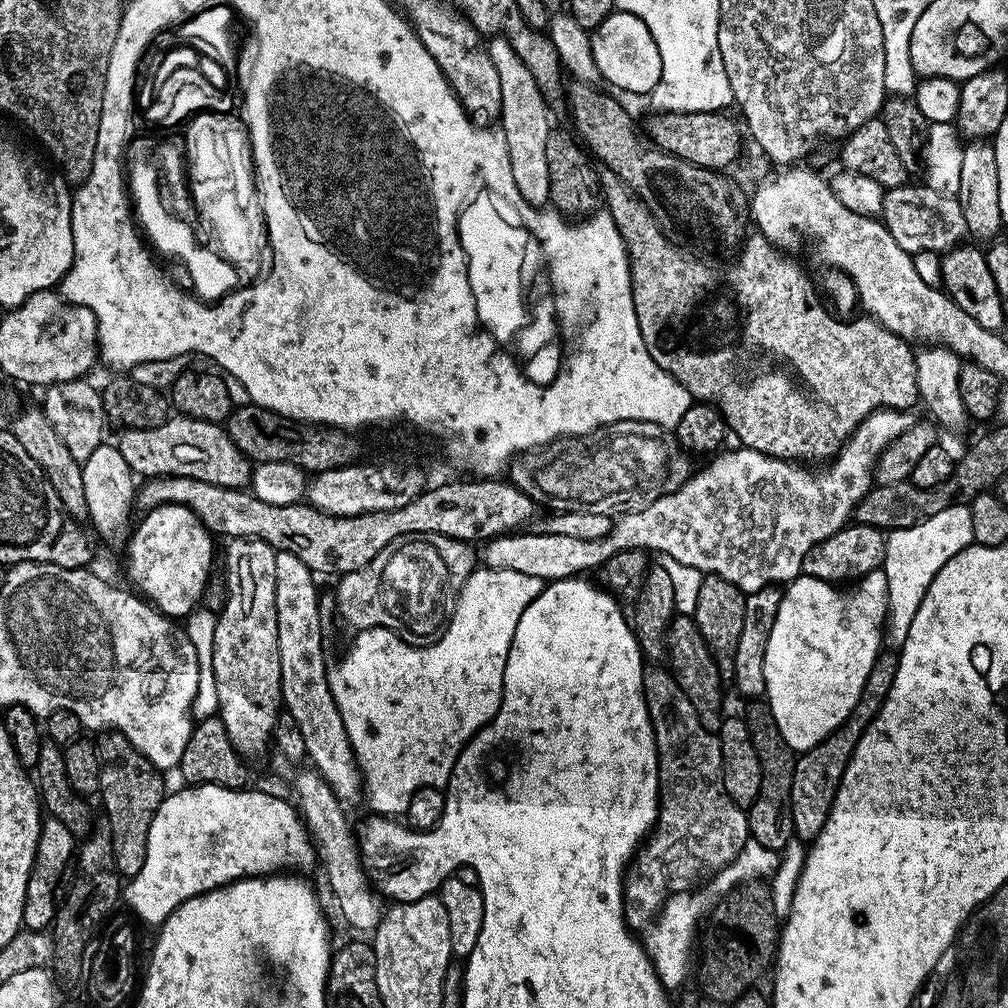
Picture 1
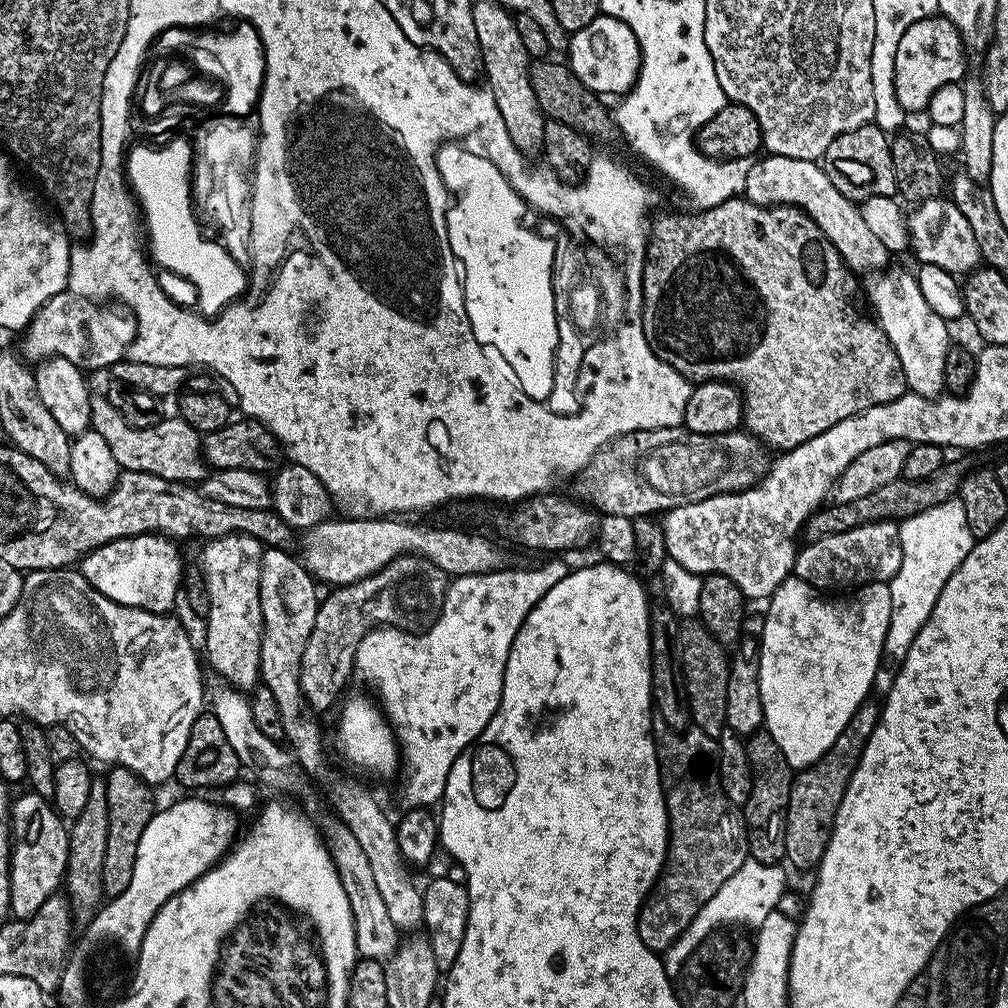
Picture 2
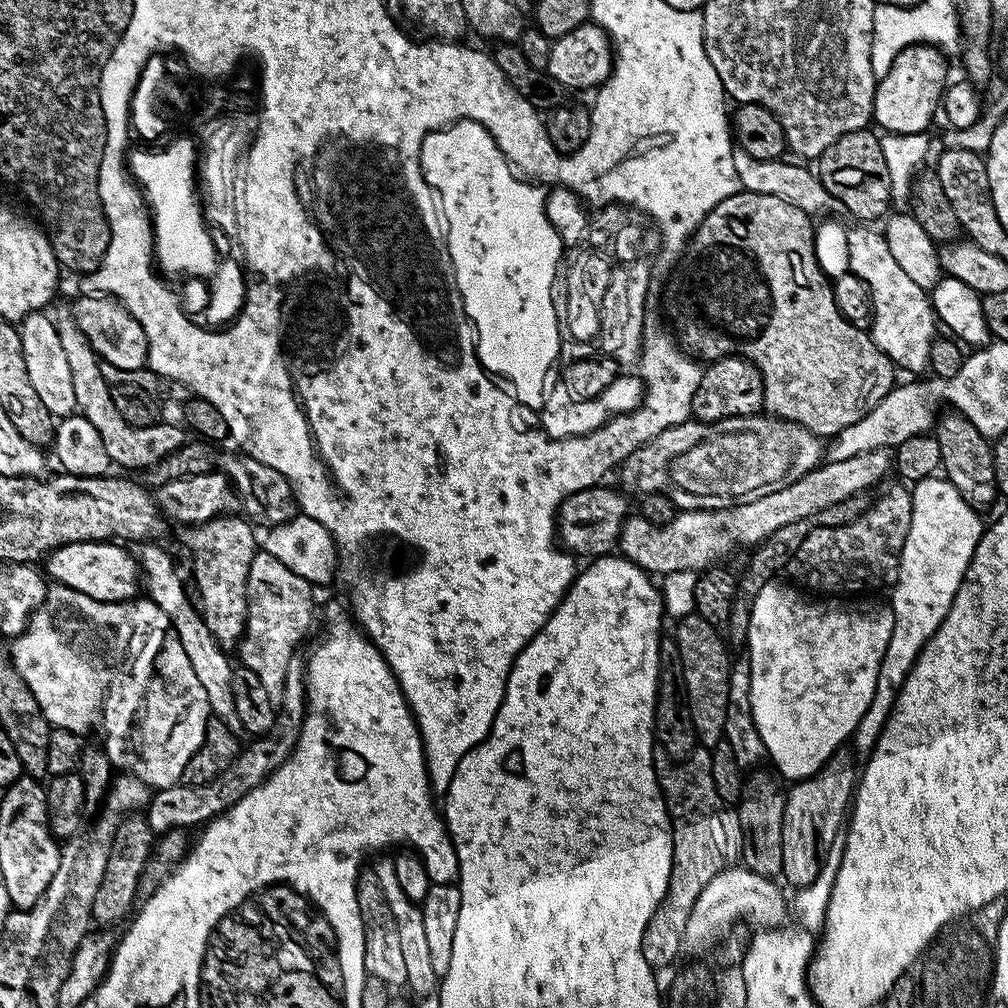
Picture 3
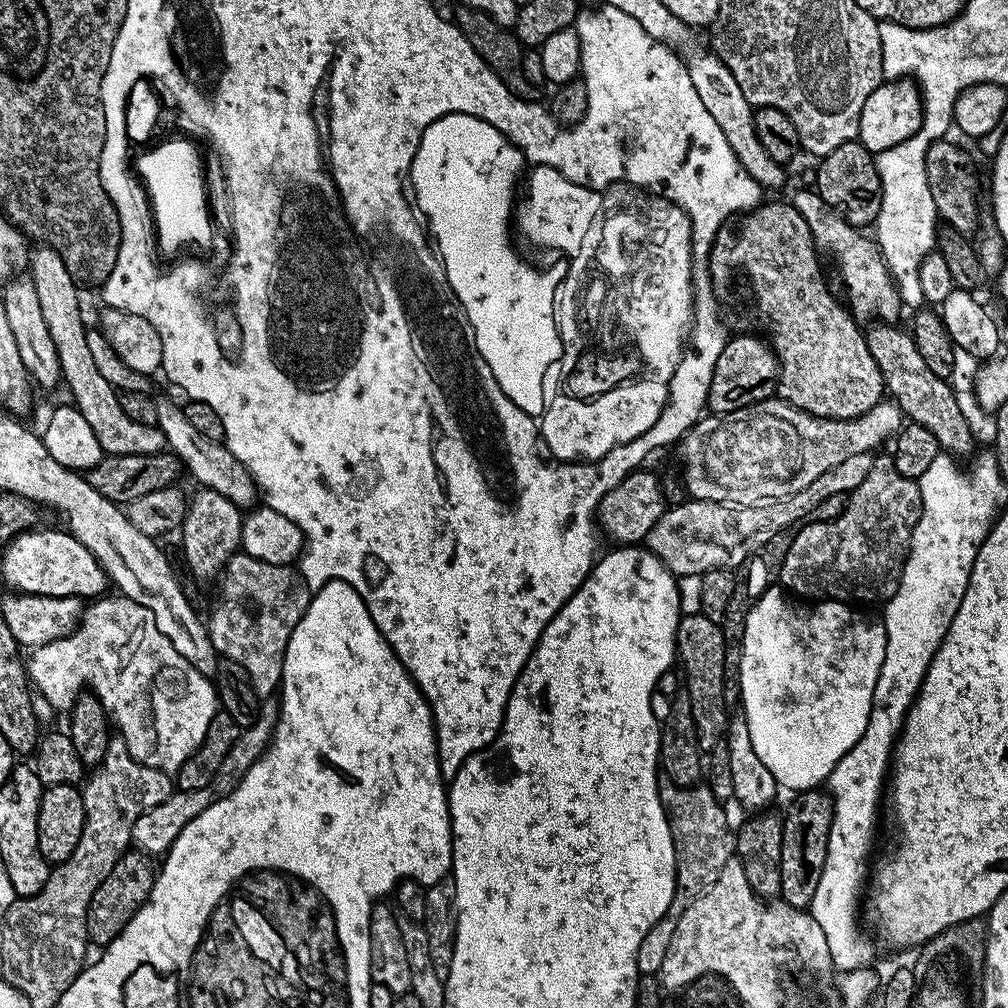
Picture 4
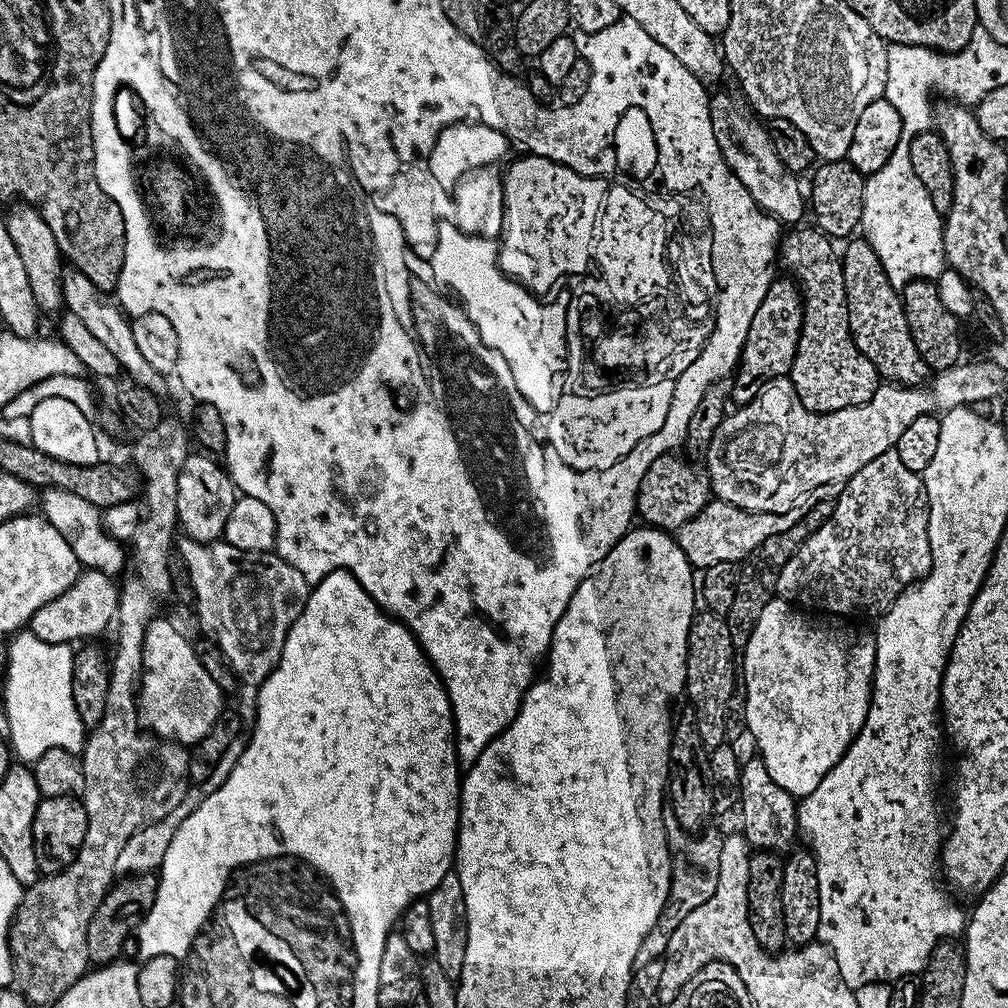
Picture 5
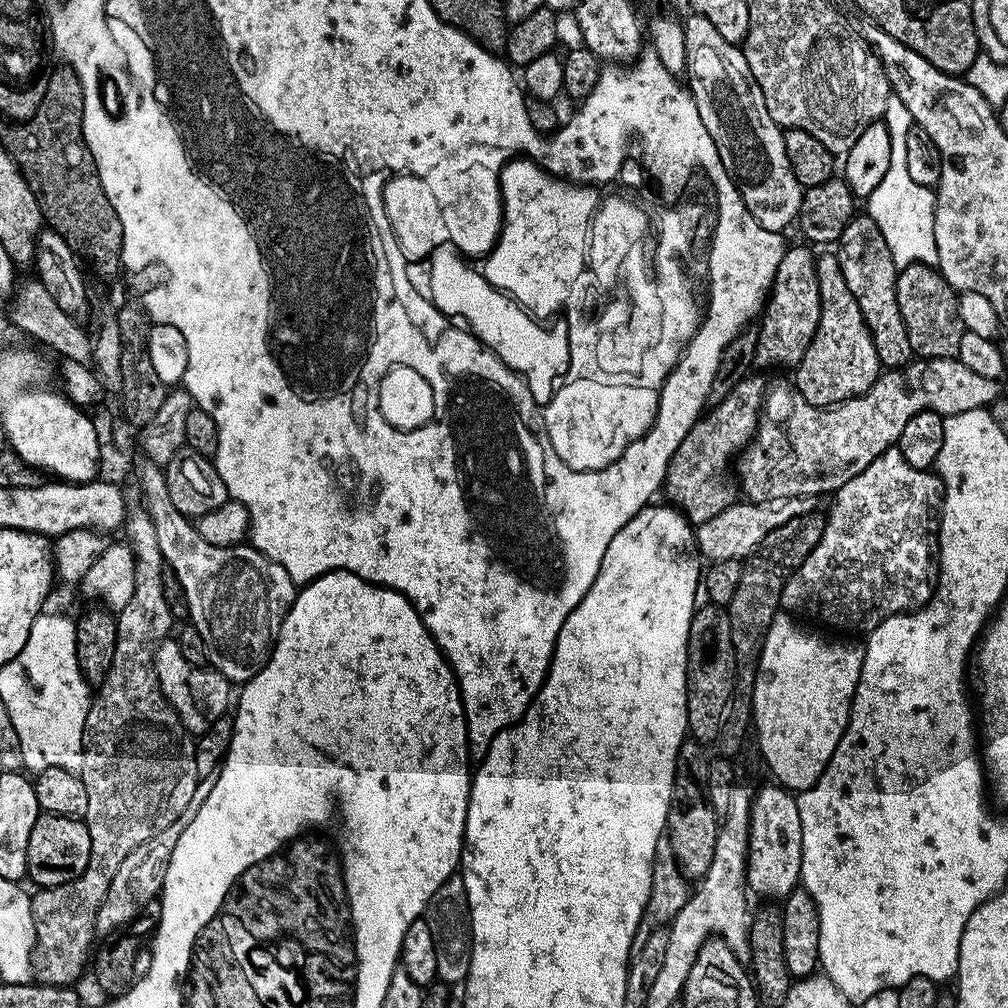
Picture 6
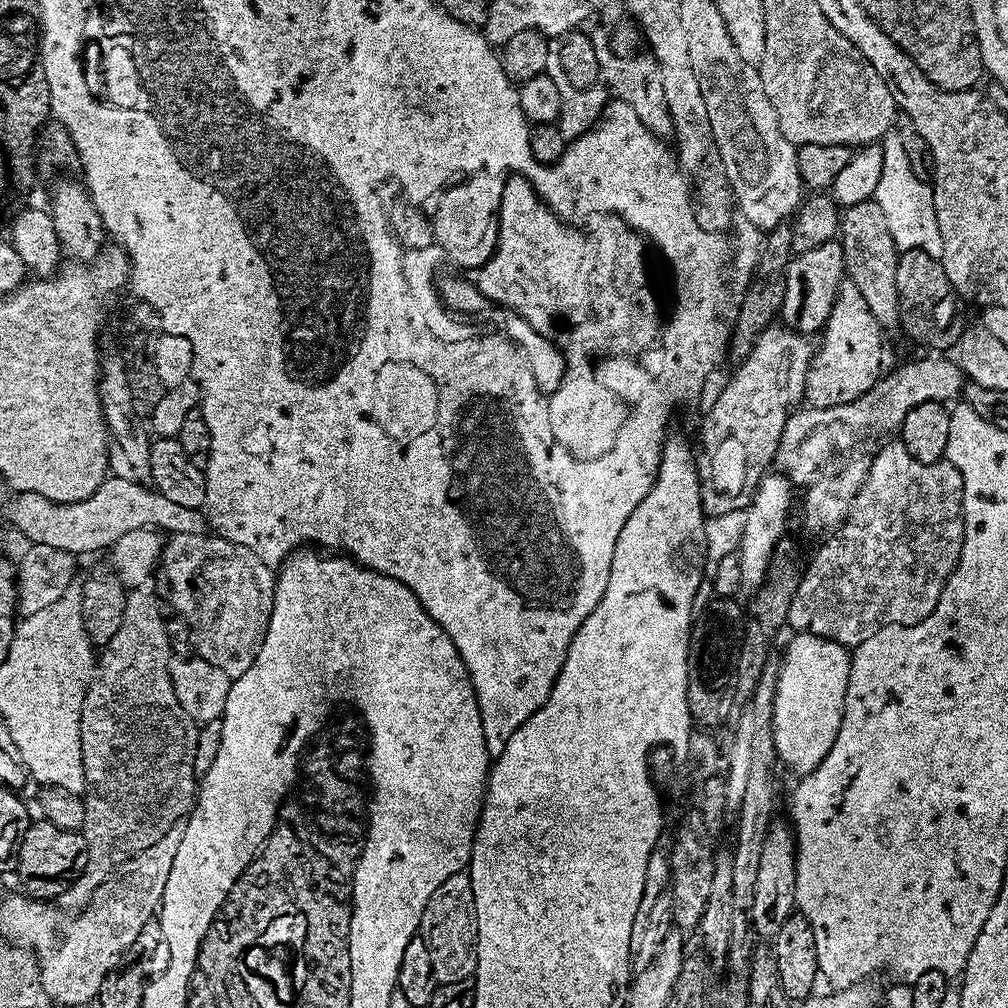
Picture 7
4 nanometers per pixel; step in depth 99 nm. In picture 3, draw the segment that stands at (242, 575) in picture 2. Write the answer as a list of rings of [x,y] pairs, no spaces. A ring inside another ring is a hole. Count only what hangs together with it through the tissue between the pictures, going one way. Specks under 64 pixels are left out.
[[[243,515],[216,516],[199,525],[192,536],[192,576],[200,591],[198,607],[210,634],[225,650],[232,650],[244,637],[248,617],[248,575],[250,562],[258,551],[258,536],[252,533],[253,525]]]

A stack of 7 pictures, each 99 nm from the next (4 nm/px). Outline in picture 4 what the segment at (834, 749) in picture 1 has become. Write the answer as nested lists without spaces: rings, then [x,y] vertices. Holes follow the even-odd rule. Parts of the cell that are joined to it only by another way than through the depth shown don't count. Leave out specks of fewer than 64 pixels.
[[[809,790],[795,797],[788,816],[783,817],[782,834],[782,886],[779,899],[795,908],[811,909],[814,890],[822,878],[822,866],[826,866],[826,850],[830,842],[832,825],[832,797],[824,790]]]

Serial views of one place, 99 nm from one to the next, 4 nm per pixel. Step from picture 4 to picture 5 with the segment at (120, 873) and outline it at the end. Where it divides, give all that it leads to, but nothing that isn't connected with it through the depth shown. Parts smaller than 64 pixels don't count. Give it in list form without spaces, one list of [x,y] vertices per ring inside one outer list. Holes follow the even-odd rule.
[[[137,874],[119,879],[108,889],[102,902],[94,910],[94,918],[90,918],[90,926],[86,930],[86,950],[88,959],[93,965],[114,964],[121,959],[124,943],[128,935],[139,929],[144,916],[154,906],[154,898],[158,898],[159,875]]]

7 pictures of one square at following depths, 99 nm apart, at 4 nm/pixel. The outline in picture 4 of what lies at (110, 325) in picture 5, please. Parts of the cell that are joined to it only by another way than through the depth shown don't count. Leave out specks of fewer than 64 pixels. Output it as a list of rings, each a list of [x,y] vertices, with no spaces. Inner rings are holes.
[[[157,395],[155,409],[158,413],[155,425],[163,434],[167,447],[179,457],[185,471],[187,473],[189,471],[201,487],[213,489],[216,493],[222,494],[224,498],[229,498],[230,502],[234,502],[236,508],[241,510],[250,510],[257,505],[260,491],[256,486],[256,481],[238,461],[238,458],[230,453],[227,445],[210,440],[204,434],[200,434],[186,418],[183,407],[172,399]]]

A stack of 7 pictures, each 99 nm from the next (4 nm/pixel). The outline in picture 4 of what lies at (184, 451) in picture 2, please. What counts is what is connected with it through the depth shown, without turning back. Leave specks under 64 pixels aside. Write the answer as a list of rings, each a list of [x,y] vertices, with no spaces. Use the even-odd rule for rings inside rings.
[[[36,246],[33,252],[31,249],[30,260],[31,256],[30,275],[38,290],[38,302],[42,305],[42,315],[46,317],[50,338],[54,338],[54,346],[58,350],[63,385],[72,391],[71,403],[80,411],[82,418],[90,422],[90,430],[94,430],[94,438],[98,438],[102,450],[110,456],[165,451],[166,443],[160,429],[156,426],[147,428],[142,426],[142,422],[134,422],[134,418],[129,418],[126,410],[122,410],[117,389],[98,374],[97,365],[86,344],[87,329],[84,312],[80,309],[82,292],[70,278],[66,262],[62,262],[59,254],[47,246]]]

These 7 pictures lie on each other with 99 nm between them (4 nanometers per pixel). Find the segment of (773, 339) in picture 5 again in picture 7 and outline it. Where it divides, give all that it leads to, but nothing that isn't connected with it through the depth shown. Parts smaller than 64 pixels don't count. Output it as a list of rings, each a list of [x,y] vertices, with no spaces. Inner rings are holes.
[[[839,239],[797,251],[785,270],[785,300],[781,304],[779,319],[794,332],[819,333],[830,318],[838,286],[845,278],[844,251]]]

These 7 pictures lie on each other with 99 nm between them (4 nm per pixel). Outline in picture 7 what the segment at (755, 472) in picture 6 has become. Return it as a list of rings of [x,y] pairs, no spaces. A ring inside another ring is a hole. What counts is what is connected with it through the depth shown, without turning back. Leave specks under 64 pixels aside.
[[[912,360],[901,366],[897,372],[883,377],[871,392],[853,404],[833,408],[801,407],[793,411],[782,430],[776,460],[781,473],[793,485],[807,486],[821,475],[824,463],[832,456],[839,444],[848,444],[855,436],[864,436],[871,428],[880,432],[895,433],[914,406],[922,402],[949,402],[961,395],[966,377],[960,365],[948,360]]]

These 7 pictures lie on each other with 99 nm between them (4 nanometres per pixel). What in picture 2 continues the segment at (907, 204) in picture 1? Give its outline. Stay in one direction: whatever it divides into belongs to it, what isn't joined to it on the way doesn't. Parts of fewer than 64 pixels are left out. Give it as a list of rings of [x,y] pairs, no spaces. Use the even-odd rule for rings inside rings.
[[[951,198],[922,201],[911,211],[906,216],[908,242],[910,252],[917,256],[920,264],[942,266],[942,270],[953,274],[967,274],[981,267],[982,261],[978,241],[974,239],[974,230],[970,230],[970,222],[966,222],[962,210],[958,210]]]

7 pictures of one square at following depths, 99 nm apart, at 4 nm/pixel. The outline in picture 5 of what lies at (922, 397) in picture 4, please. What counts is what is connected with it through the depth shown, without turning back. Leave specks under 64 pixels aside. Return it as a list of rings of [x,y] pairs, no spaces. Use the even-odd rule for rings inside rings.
[[[852,238],[845,244],[848,245],[842,248],[842,263],[848,295],[848,325],[854,346],[858,346],[861,354],[876,367],[876,375],[881,381],[923,385],[929,379],[930,369],[922,354],[918,354],[914,338],[910,338],[901,293],[890,284],[872,245],[863,238]]]

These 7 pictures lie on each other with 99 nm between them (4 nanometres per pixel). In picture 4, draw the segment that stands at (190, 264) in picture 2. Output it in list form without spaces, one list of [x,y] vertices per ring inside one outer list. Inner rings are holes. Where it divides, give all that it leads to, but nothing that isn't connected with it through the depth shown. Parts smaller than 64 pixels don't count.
[[[181,143],[158,146],[136,160],[136,172],[149,195],[156,242],[165,255],[170,256],[179,244],[208,240],[203,207],[204,188],[192,146]]]

